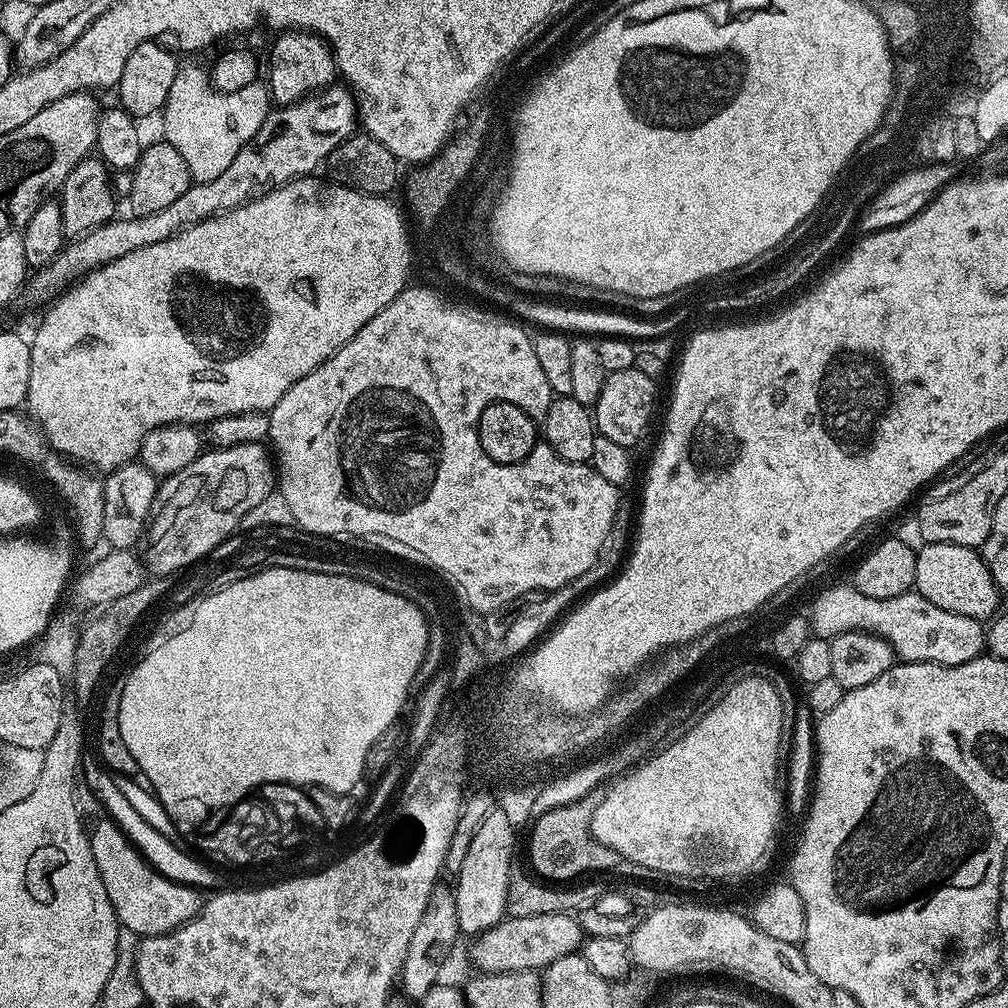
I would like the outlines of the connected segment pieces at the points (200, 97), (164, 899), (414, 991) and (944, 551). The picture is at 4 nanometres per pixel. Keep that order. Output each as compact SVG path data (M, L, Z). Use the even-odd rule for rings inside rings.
M192 64L189 68L181 67L174 78L174 86L170 86L170 94L162 109L163 139L170 146L174 146L178 154L182 154L193 181L198 184L208 184L214 178L218 178L218 174L225 173L240 150L256 137L269 111L270 93L263 83L251 84L237 92L218 92L212 87L209 73L205 69L203 72L198 65Z
M103 819L96 825L91 825L88 841L94 862L98 866L98 874L102 874L102 886L106 886L106 898L110 898L110 906L114 906L116 919L121 925L143 938L173 932L187 920L194 919L202 907L201 893L156 871L132 847L128 837L113 820Z
M438 886L432 892L430 902L426 906L426 914L422 914L422 922L414 930L414 938L410 938L410 950L406 962L400 971L399 987L404 987L403 995L409 1001L419 1002L426 998L426 990L430 990L441 979L440 971L462 933L458 926L458 910L456 894L451 887Z
M924 544L916 553L915 591L934 606L954 614L966 614L981 622L997 615L1002 593L997 588L983 555L977 549L957 544Z

